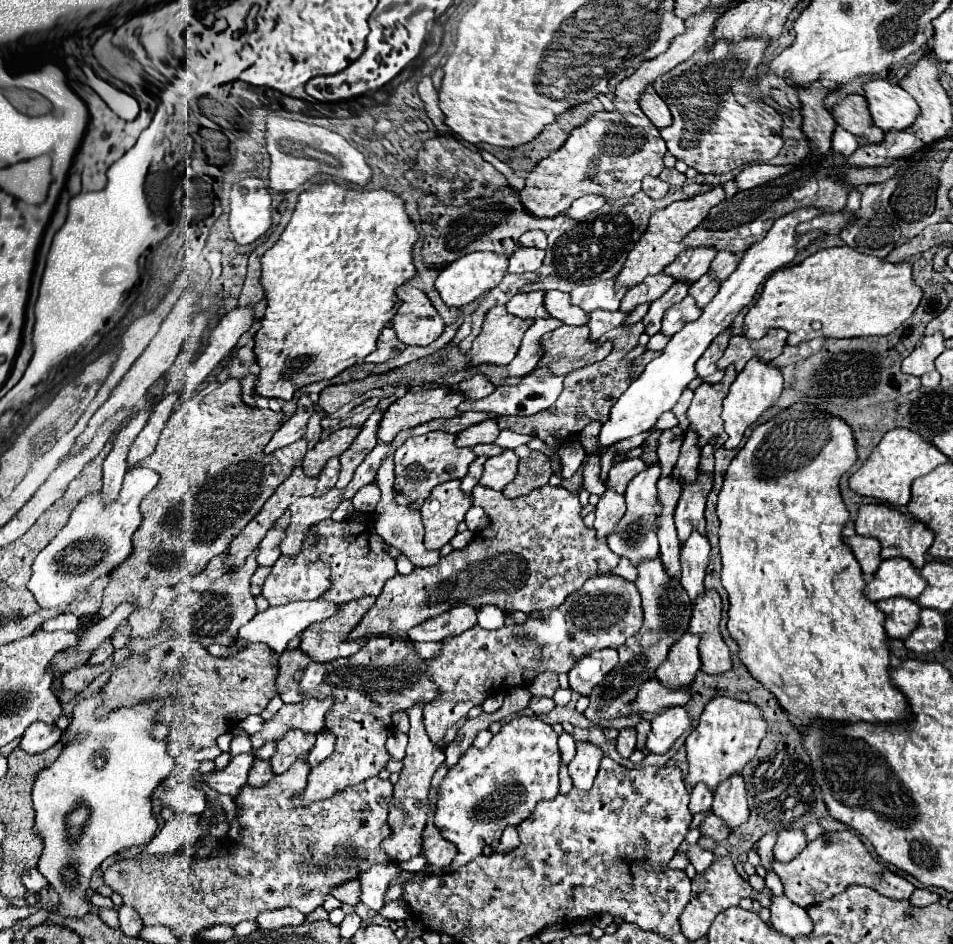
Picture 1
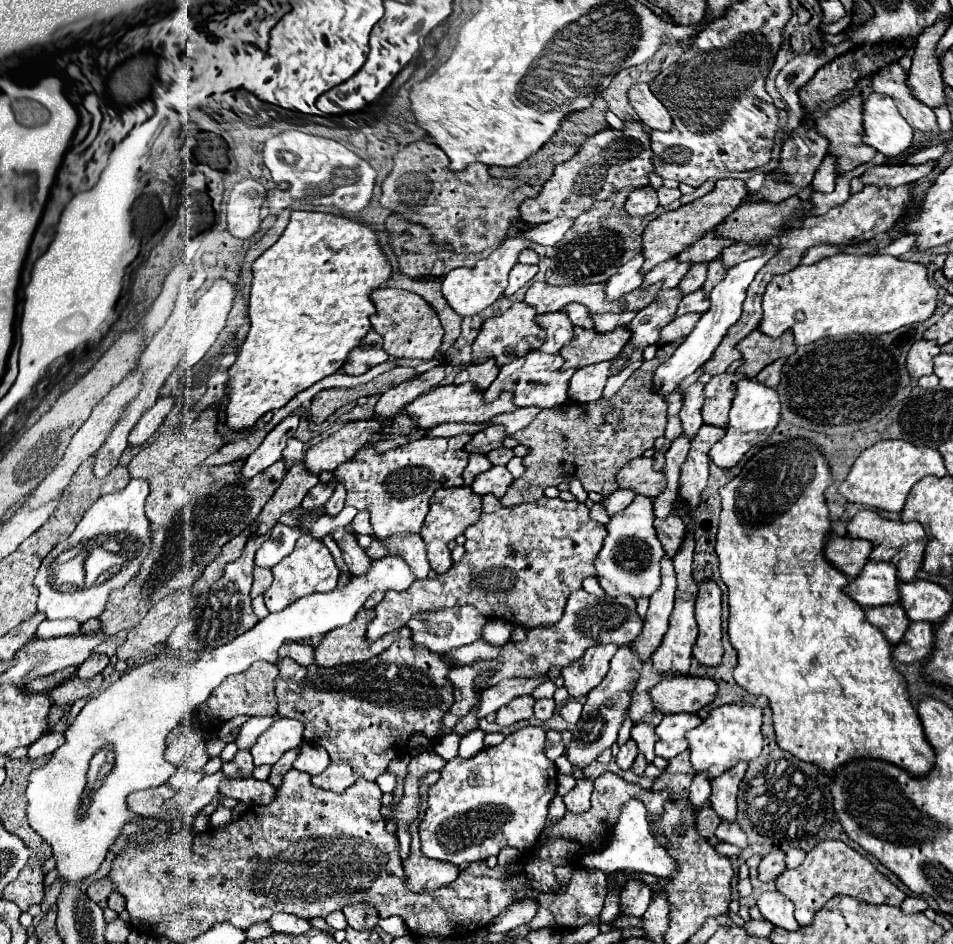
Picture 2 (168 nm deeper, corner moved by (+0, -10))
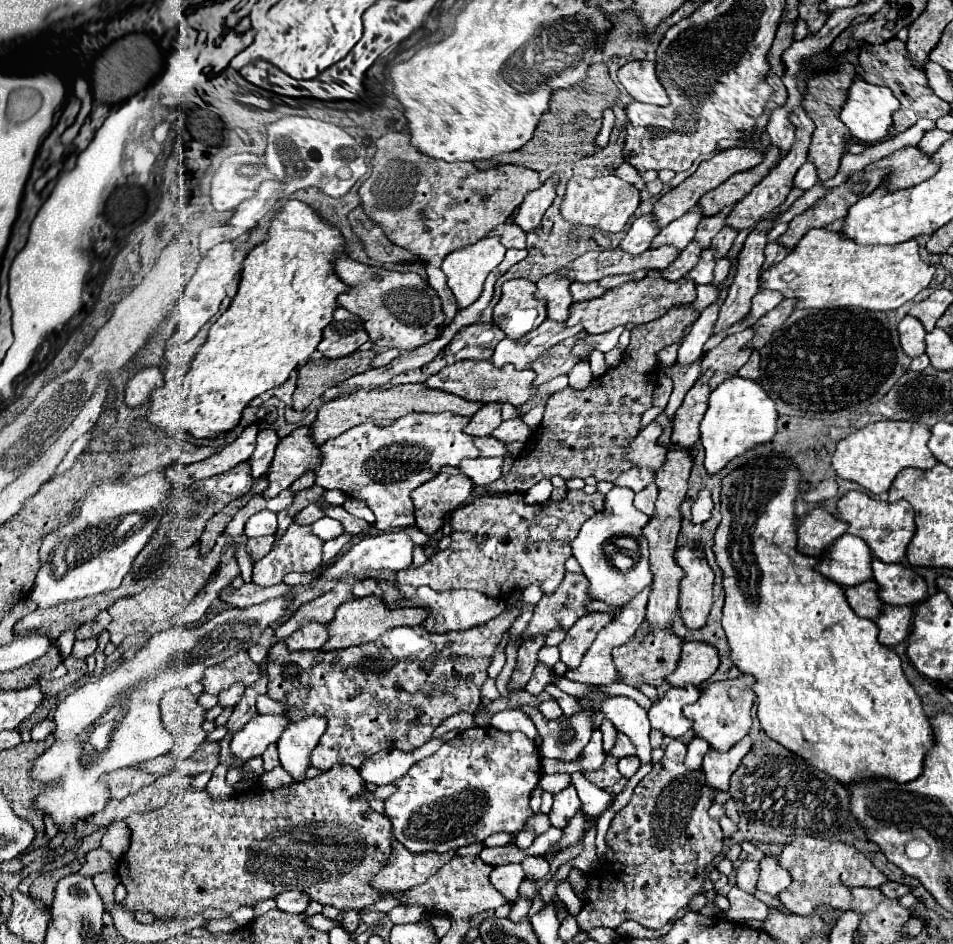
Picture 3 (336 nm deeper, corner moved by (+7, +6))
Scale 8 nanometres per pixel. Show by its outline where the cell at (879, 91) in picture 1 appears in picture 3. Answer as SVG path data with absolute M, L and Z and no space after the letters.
M855 80L841 108L841 122L849 128L853 138L865 144L875 144L887 136L893 122L891 116L897 110L897 106L899 106L899 100L893 96L893 92L887 86L873 86L873 84L867 84L865 80Z

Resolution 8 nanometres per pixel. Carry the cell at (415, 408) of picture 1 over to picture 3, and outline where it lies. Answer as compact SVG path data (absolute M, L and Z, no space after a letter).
M465 360L465 362L455 362L451 366L445 366L439 374L431 376L427 380L429 388L445 390L449 394L461 396L465 400L475 400L475 402L509 402L513 406L523 406L525 402L533 400L537 394L537 386L533 386L535 372L533 370L517 370L513 364L505 364L505 368L495 368L491 360Z

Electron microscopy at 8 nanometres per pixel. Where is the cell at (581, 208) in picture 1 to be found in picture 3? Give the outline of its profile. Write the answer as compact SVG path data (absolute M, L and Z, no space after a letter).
M481 238L479 242L445 256L441 268L455 294L457 308L467 308L479 298L487 274L501 264L503 256L505 248L497 238Z

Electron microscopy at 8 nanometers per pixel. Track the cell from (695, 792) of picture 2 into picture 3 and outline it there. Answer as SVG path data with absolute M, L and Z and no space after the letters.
M693 736L689 746L687 746L687 758L685 758L687 768L689 770L699 770L701 768L701 760L703 760L707 750L709 750L709 742L701 740L699 736Z

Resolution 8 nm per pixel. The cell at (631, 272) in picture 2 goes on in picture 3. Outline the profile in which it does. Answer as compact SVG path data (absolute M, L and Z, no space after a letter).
M643 214L631 224L627 236L621 240L619 246L621 246L621 250L637 256L649 248L649 244L653 242L653 238L657 234L659 234L659 228L655 226L655 216Z

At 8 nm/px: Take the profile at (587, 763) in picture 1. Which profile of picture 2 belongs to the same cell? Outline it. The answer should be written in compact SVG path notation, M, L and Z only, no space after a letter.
M580 778L576 780L576 786L564 796L564 804L570 812L578 814L590 808L590 796L592 796L592 780L590 778Z

